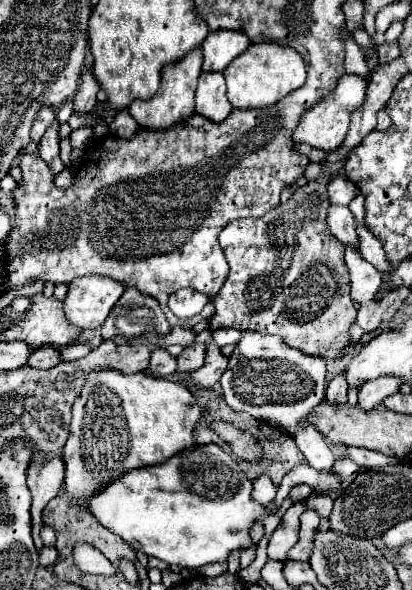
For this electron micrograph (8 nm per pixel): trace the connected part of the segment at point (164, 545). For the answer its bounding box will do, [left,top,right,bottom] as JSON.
[88,444,278,568]

